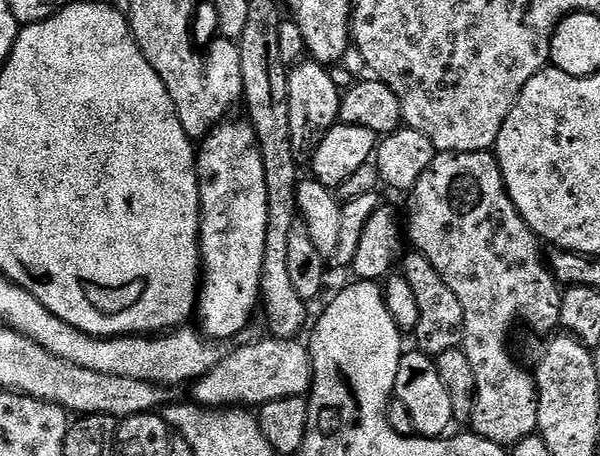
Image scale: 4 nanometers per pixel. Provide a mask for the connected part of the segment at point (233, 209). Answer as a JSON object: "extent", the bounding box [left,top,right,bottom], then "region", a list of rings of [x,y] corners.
{"extent":[195,119,269,341],"region":[[[234,119],[220,123],[207,134],[195,160],[195,172],[199,178],[202,271],[197,327],[211,341],[229,339],[245,330],[251,314],[254,311],[256,314],[261,303],[261,261],[265,261],[265,233],[269,221],[265,165],[250,122]]]}

